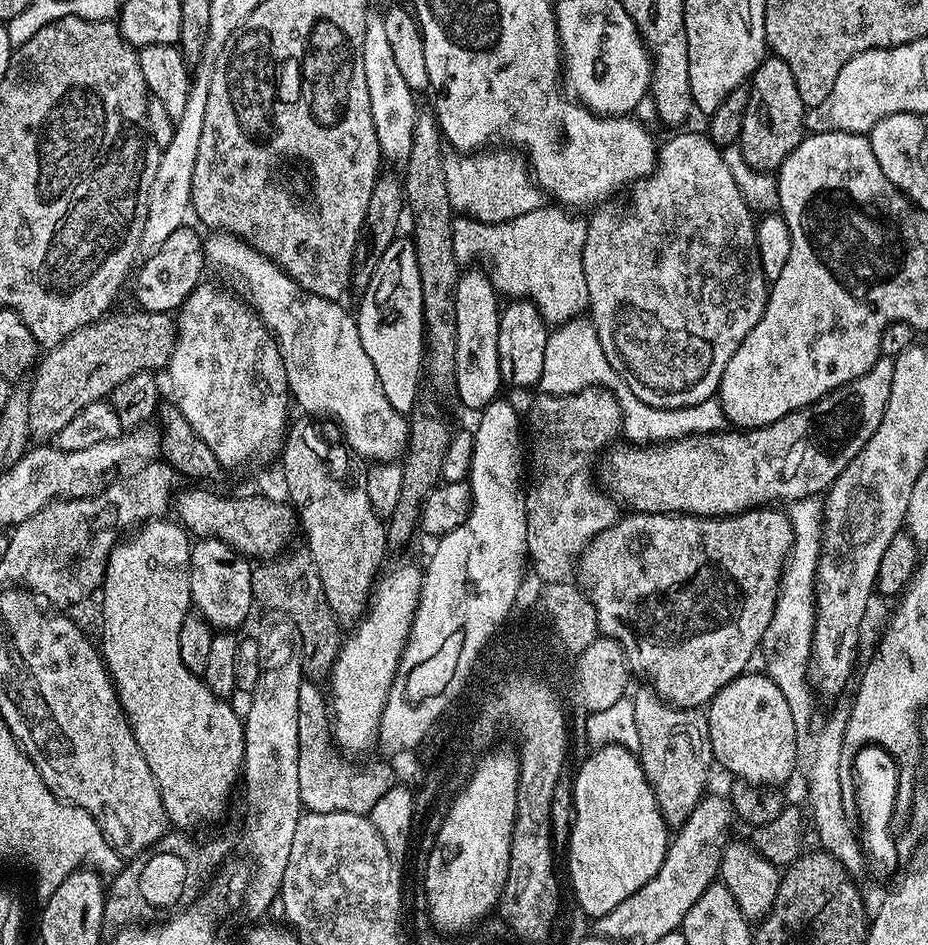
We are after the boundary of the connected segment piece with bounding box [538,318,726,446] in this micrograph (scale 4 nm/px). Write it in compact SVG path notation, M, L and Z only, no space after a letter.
M588 318L568 320L564 324L555 325L549 331L538 388L545 396L565 396L587 388L608 389L616 395L622 410L623 435L637 446L667 444L670 440L680 440L684 436L703 436L706 432L721 431L726 424L724 411L716 398L685 408L655 408L642 402L642 398L638 398L638 394L634 394L634 390L626 386L614 366L606 362L602 342L598 342L598 330Z

